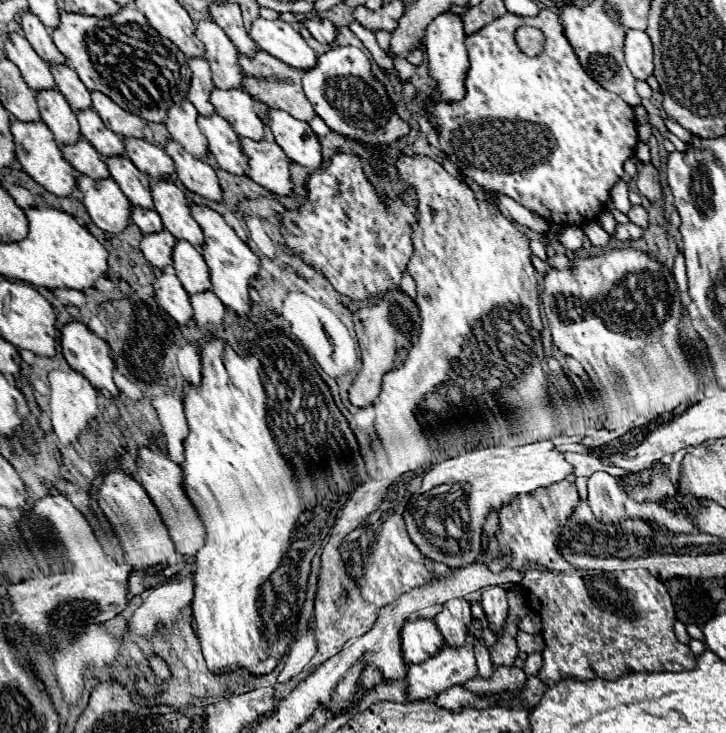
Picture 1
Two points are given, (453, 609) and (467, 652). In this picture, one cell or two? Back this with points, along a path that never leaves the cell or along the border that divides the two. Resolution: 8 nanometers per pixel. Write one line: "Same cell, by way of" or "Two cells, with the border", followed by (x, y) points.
Two cells, with the border (443, 647), (457, 649), (463, 648), (467, 644), (467, 639), (469, 636), (469, 625), (471, 625), (473, 619)

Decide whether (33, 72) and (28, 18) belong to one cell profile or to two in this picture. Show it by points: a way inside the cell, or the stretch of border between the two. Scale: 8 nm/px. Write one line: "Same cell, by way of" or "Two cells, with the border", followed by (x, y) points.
Two cells, with the border (20, 31), (26, 37), (26, 40), (30, 42), (32, 48), (36, 50), (38, 56), (40, 56), (42, 60), (45, 60), (49, 65), (51, 65)

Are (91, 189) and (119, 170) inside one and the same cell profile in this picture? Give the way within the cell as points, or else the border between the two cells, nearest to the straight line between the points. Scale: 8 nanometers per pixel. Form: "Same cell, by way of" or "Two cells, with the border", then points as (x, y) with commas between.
Two cells, with the border (111, 177), (118, 184), (120, 190), (128, 197), (133, 207)

